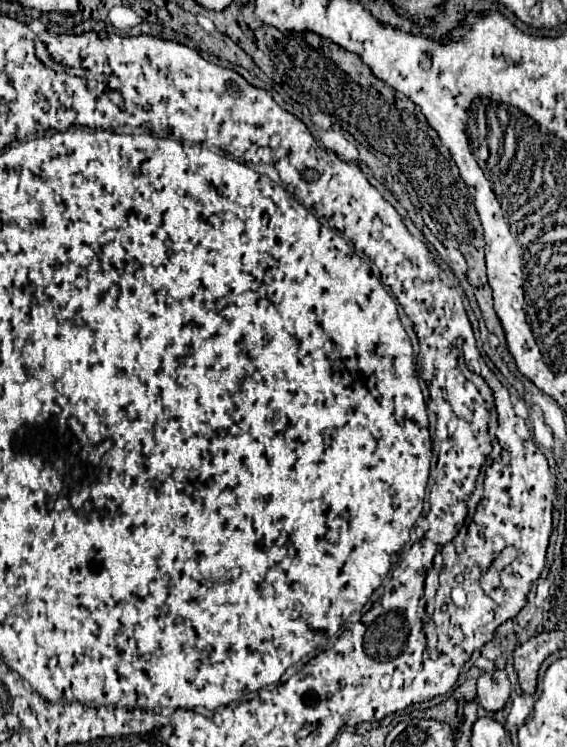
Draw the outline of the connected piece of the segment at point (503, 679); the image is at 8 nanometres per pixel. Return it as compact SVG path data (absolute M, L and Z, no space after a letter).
M493 670L493 672L483 672L477 680L477 696L479 704L487 712L497 712L505 706L509 700L509 678L505 670Z

